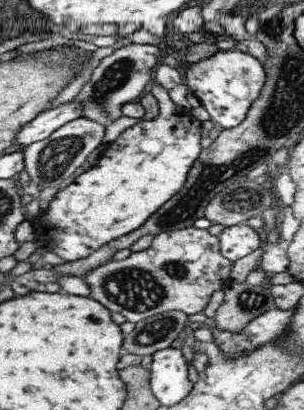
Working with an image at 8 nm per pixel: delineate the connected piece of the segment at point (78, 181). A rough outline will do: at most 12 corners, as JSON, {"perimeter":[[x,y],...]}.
{"perimeter":[[148,87],[126,128],[33,226],[74,262],[183,187],[200,122]]}

